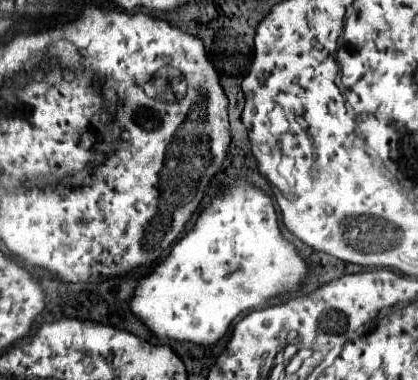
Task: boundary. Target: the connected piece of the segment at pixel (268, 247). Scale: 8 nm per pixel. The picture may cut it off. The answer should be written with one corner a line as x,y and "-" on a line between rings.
230,182
228,190
198,216
190,234
172,246
170,256
140,280
130,308
156,336
210,346
228,332
230,322
240,312
256,308
272,296
298,292
306,272
304,260
278,230
278,216
271,198
262,190
248,186
248,182

